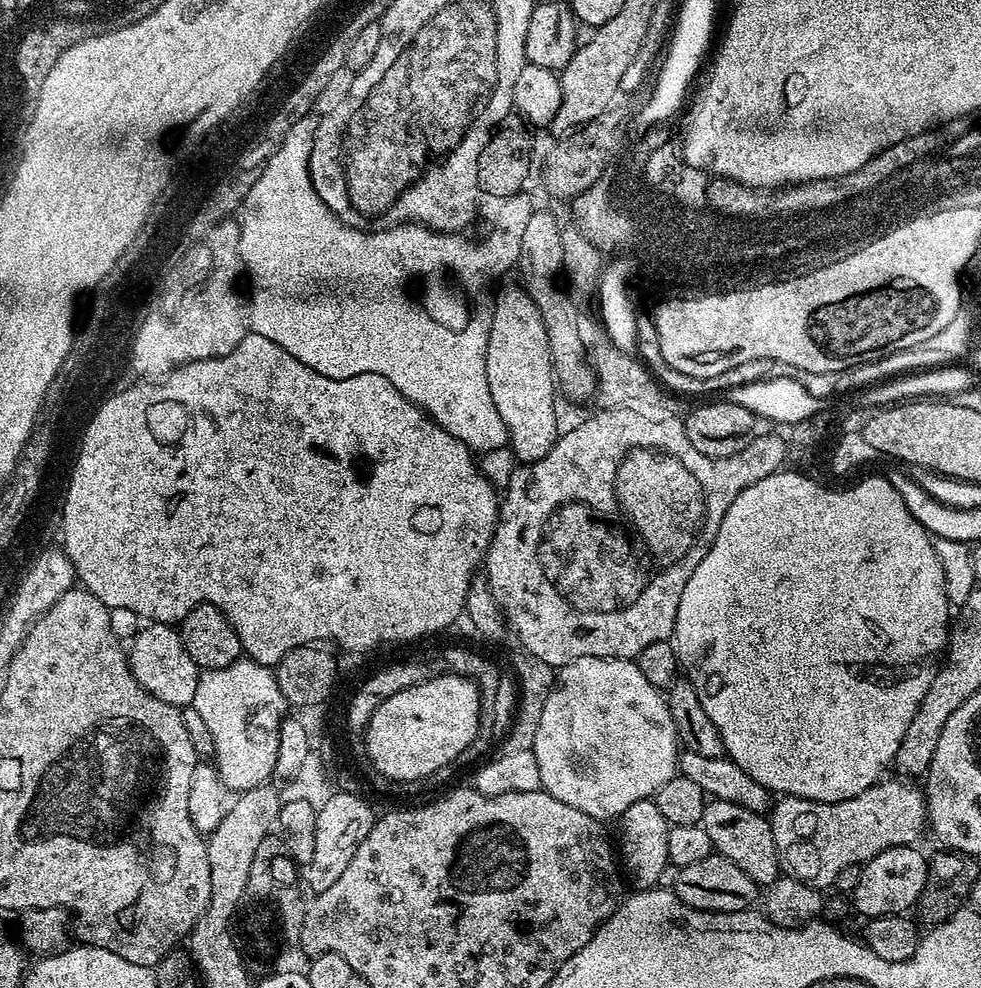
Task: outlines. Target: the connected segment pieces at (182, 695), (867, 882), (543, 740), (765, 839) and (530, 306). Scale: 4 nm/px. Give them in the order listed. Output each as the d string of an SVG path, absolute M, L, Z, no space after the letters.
M149 623L132 640L132 648L127 649L128 665L132 667L132 673L136 681L146 689L154 698L166 702L170 706L183 709L191 705L194 698L194 690L198 690L198 678L200 672L190 654L180 641L179 631L167 624Z
M903 844L890 850L882 850L873 860L860 868L858 886L850 893L850 904L864 915L864 918L874 916L898 916L907 913L907 908L917 907L922 890L928 881L929 857L919 852L919 847Z
M578 658L559 669L556 687L546 698L546 707L542 709L542 722L538 725L538 738L534 738L534 746L531 751L538 762L541 789L549 792L554 798L558 798L558 802L566 802L566 806L574 806L574 810L582 810L582 814L590 814L595 820L601 822L608 822L611 816L619 818L627 807L633 806L634 802L655 797L656 791L678 772L678 737L674 718L670 718L665 693L652 685L646 675L639 670L638 664L632 660Z
M709 799L704 805L702 821L706 834L710 834L713 849L719 855L730 858L742 874L750 874L757 886L767 886L781 876L778 850L774 846L772 821L767 815L760 815L754 810L748 810L736 802Z
M504 278L499 281L498 287L495 289L493 300L493 322L490 324L489 340L486 342L486 382L492 387L492 397L494 398L494 406L498 406L498 414L502 414L502 422L506 422L506 430L508 431L508 444L515 456L515 459L520 464L533 464L534 457L526 456L522 452L538 452L538 448L544 448L542 455L546 455L546 450L551 450L556 441L558 435L558 429L556 429L556 394L558 396L557 378L553 372L553 364L551 358L550 348L547 342L546 328L542 324L542 318L536 308L534 302L531 301L530 295L527 294L527 290L524 289L524 285L521 284L519 279Z

